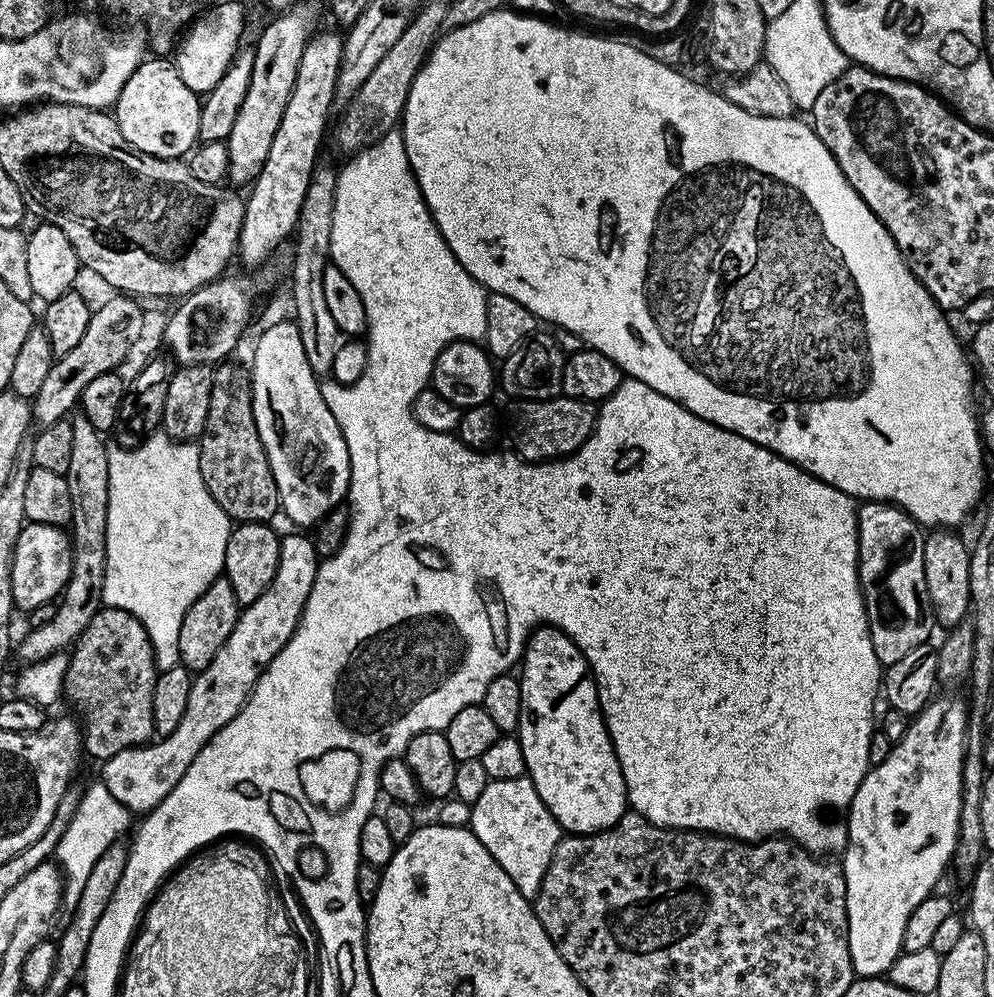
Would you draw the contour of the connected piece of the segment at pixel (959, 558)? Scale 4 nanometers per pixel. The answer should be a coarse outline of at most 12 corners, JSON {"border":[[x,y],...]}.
{"border":[[952,530],[924,536],[935,623],[969,619],[969,545]]}

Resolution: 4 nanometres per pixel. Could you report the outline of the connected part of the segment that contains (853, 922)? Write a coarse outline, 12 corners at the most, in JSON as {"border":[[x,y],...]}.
{"border":[[939,698],[862,778],[842,853],[850,962],[883,977],[960,841]]}

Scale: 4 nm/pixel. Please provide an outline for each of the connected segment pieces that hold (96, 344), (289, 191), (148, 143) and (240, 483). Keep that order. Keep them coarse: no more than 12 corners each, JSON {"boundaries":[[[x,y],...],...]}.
{"boundaries":[[[116,294],[82,342],[53,363],[31,401],[45,426],[65,419],[94,378],[119,369],[145,313]],[[341,33],[313,35],[244,200],[238,256],[296,231],[334,108]],[[148,58],[114,115],[122,138],[163,160],[198,143],[201,97],[175,63]],[[212,368],[206,490],[242,524],[281,511],[249,369]]]}

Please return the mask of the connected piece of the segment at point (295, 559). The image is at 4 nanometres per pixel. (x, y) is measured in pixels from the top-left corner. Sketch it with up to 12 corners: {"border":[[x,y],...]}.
{"border":[[281,539],[270,586],[195,673],[178,730],[103,761],[129,813],[153,812],[240,713],[295,634],[315,543]]}

